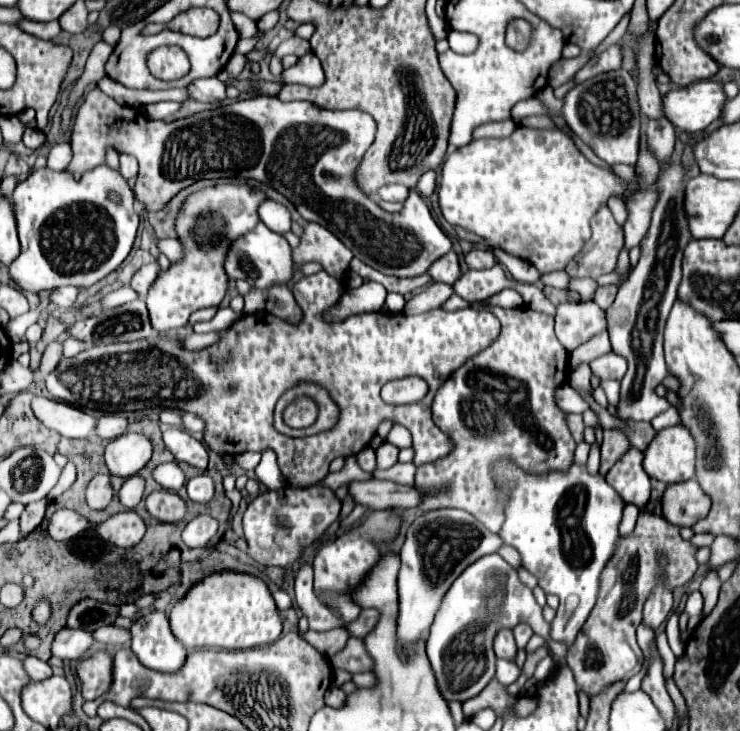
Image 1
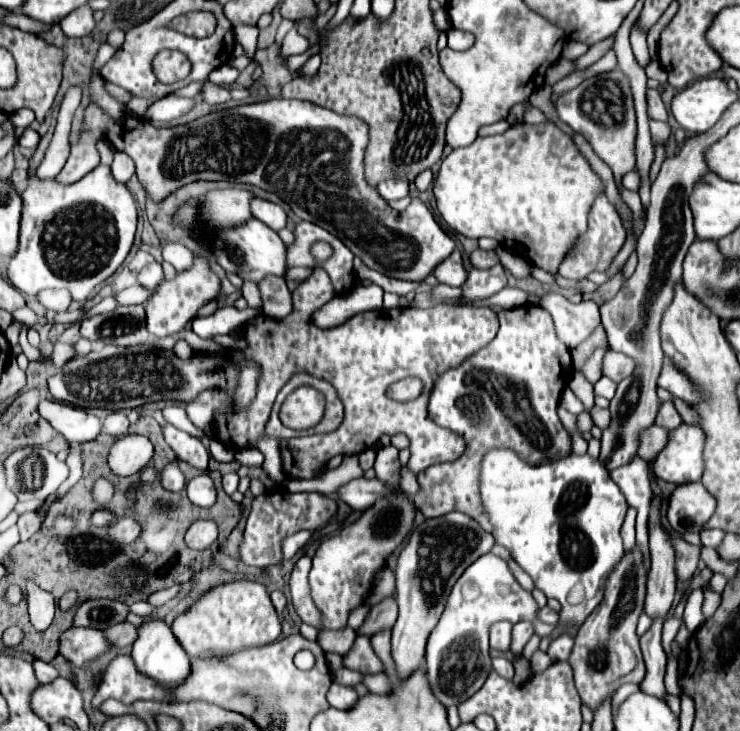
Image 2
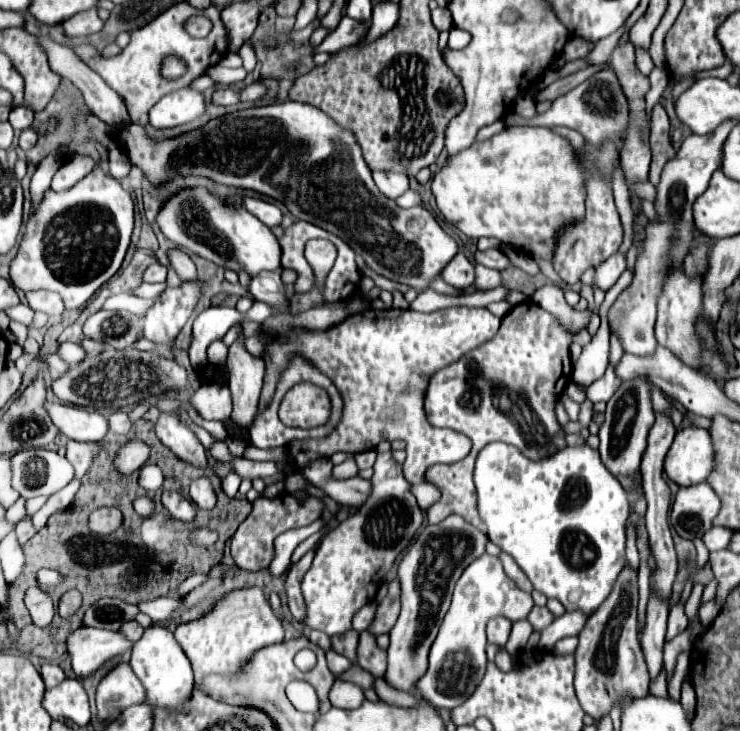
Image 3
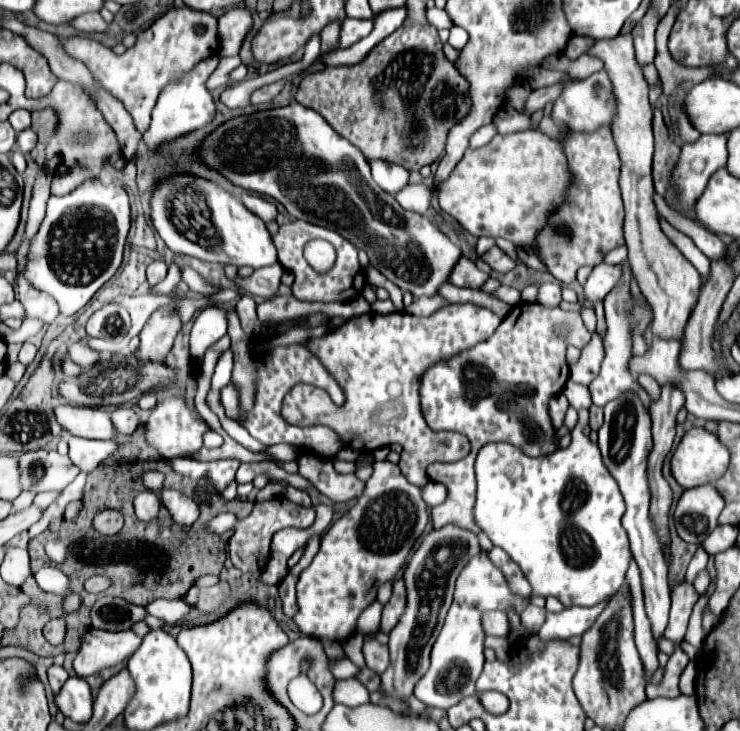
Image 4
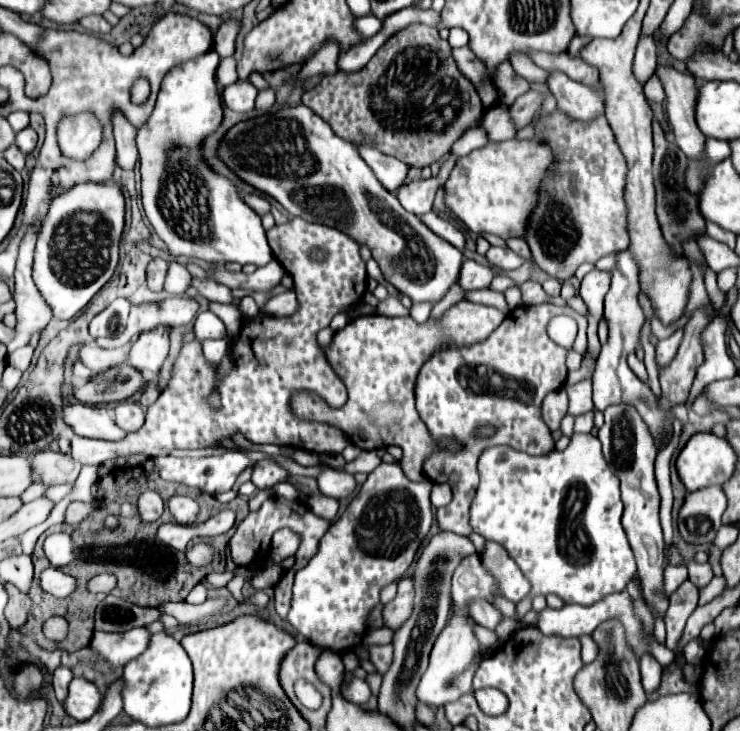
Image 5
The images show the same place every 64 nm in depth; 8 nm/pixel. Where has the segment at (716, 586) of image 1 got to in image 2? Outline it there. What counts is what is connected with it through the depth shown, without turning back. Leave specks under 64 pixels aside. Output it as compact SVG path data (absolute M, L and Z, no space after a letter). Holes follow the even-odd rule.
M706 582L706 584L702 586L702 590L704 590L704 606L702 606L702 614L704 614L704 618L710 618L710 616L716 612L718 604L720 604L720 594L714 592L714 590L710 588L710 582Z

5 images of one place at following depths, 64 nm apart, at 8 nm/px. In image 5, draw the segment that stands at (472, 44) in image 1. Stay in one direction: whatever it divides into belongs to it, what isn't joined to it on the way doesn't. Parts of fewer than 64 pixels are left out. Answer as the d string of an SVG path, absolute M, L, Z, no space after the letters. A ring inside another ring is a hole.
M450 28L450 36L448 36L448 42L452 48L460 48L460 46L466 46L468 44L468 34L460 28Z

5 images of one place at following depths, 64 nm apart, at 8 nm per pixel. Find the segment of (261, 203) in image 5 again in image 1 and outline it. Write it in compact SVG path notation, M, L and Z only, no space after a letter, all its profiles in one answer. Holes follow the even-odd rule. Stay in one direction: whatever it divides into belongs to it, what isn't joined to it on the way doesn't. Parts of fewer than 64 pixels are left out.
M266 200L260 204L260 220L274 232L278 234L286 234L290 232L292 226L292 216L290 210L284 204L278 204L274 200Z

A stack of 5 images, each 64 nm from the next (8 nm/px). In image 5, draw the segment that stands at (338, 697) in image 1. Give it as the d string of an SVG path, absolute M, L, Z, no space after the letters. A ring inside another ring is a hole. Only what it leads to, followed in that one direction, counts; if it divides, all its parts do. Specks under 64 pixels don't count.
M354 680L354 682L344 682L344 688L340 688L340 694L346 702L352 704L366 704L370 700L370 688L364 680Z

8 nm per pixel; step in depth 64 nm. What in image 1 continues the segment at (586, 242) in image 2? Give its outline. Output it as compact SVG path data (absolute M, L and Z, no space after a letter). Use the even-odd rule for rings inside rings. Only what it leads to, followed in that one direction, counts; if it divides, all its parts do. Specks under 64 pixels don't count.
M608 206L600 208L600 212L592 218L592 238L568 264L566 272L572 278L598 278L602 274L610 274L616 270L618 254L624 248L622 226L616 224Z

